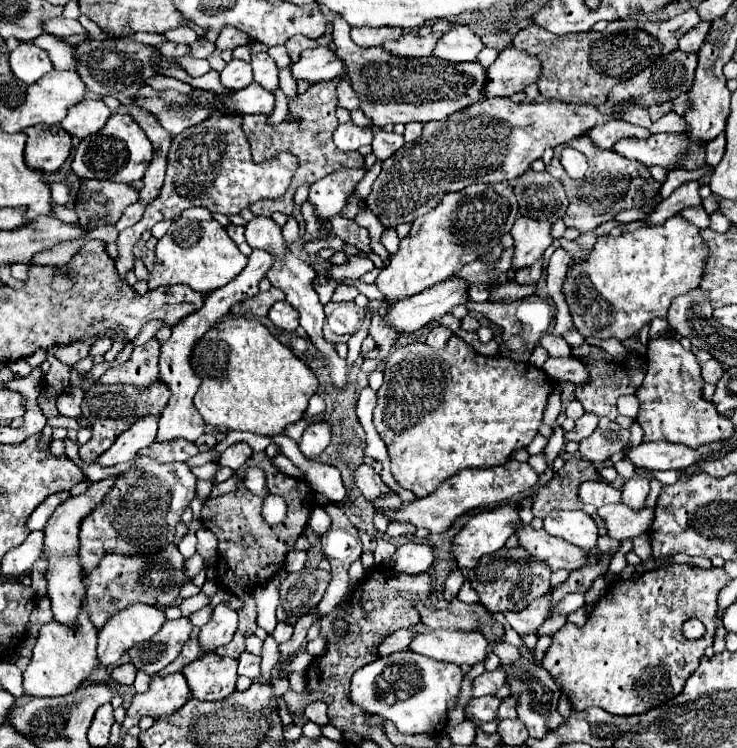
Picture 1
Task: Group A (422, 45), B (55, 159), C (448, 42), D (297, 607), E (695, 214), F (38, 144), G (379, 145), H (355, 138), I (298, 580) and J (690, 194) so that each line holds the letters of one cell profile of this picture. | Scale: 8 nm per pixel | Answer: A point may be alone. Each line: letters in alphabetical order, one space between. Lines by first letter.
A
B F
C
D I
E
G
H
J

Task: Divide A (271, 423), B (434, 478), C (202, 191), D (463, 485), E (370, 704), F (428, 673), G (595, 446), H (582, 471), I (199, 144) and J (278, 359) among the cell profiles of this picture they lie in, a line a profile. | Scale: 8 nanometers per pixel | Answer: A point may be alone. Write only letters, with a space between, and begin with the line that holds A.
A J
B
C I
D
E F
G
H

